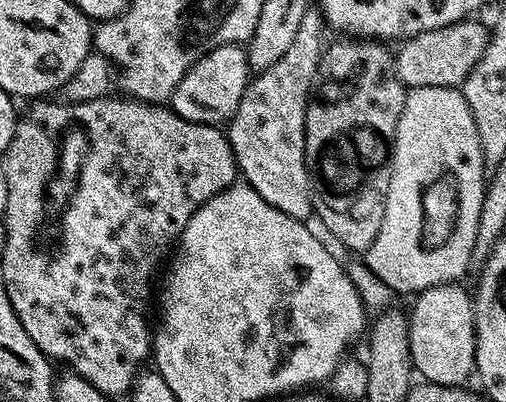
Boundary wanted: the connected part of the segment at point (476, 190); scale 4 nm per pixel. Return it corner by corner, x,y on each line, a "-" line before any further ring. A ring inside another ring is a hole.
457,88
412,89
406,95
405,109
393,132
389,183
393,192
409,192
409,200
417,204
417,172
441,172
441,168
453,168
457,176
449,176
445,184
437,184
425,196
425,216
429,216
429,222
428,228
423,228
424,245
428,252
441,252
453,240
453,248
471,259
479,212
483,210
487,165
469,103
465,101
464,91

